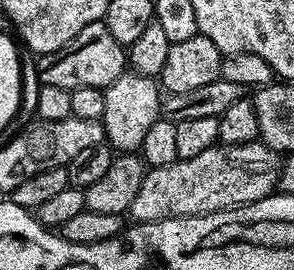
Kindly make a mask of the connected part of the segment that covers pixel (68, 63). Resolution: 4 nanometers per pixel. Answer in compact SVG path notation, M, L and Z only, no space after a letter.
M102 20L93 22L77 34L61 50L56 52L45 52L38 57L39 60L39 81L40 85L61 86L62 88L80 88L81 86L93 86L94 88L107 88L117 78L122 76L129 64L128 49L113 33L109 26L105 26Z

